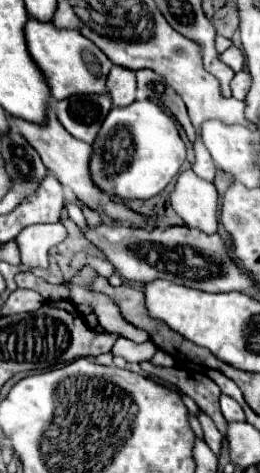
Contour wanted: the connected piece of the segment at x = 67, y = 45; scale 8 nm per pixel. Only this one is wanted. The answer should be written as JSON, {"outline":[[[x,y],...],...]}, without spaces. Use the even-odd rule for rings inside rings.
{"outline":[[[29,17],[25,23],[25,43],[31,59],[45,75],[45,81],[49,83],[49,93],[55,101],[79,93],[107,93],[105,81],[113,63],[79,31],[59,29],[53,23],[43,23]]]}

